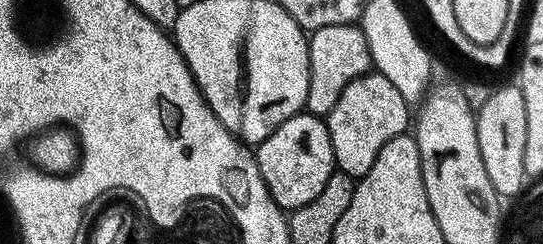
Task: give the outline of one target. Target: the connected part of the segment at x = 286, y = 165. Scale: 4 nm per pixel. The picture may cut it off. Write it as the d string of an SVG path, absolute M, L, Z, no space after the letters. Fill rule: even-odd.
M300 114L281 122L269 138L258 144L254 153L275 207L284 210L294 210L305 206L305 202L313 202L313 198L325 190L325 182L329 182L332 172L336 171L326 119L310 114Z

